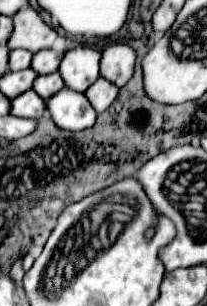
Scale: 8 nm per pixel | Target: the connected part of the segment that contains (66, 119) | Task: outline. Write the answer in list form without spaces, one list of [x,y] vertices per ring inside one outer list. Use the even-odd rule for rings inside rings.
[[[63,88],[55,96],[51,96],[47,100],[47,108],[55,124],[63,130],[85,130],[91,128],[97,120],[97,112],[95,108],[91,108],[87,96],[71,88]]]

